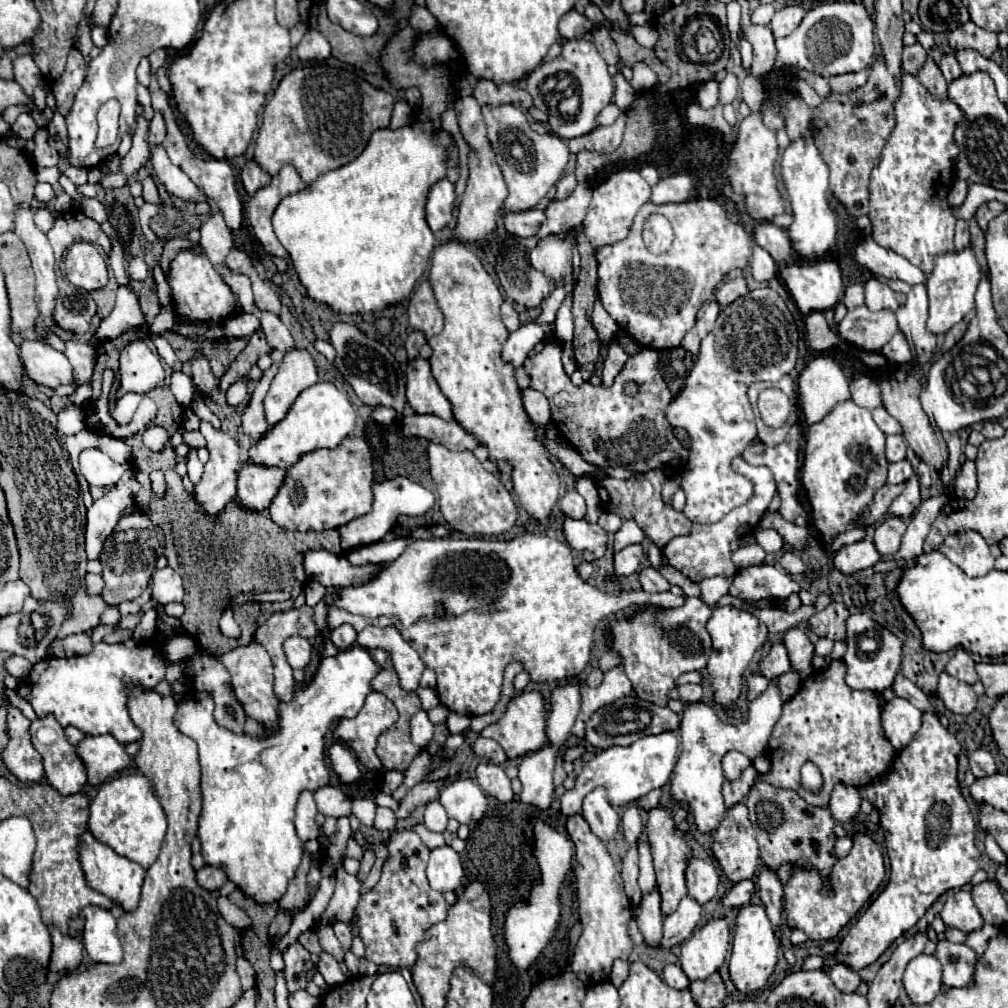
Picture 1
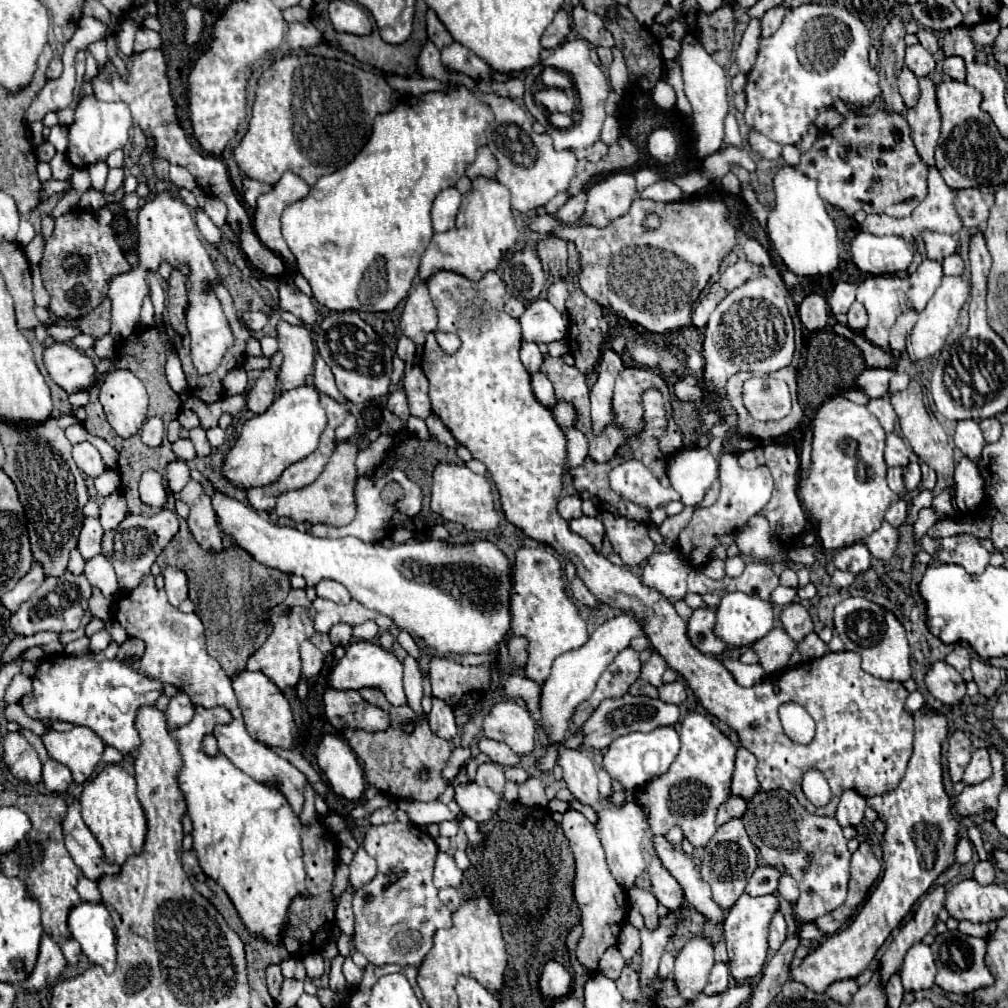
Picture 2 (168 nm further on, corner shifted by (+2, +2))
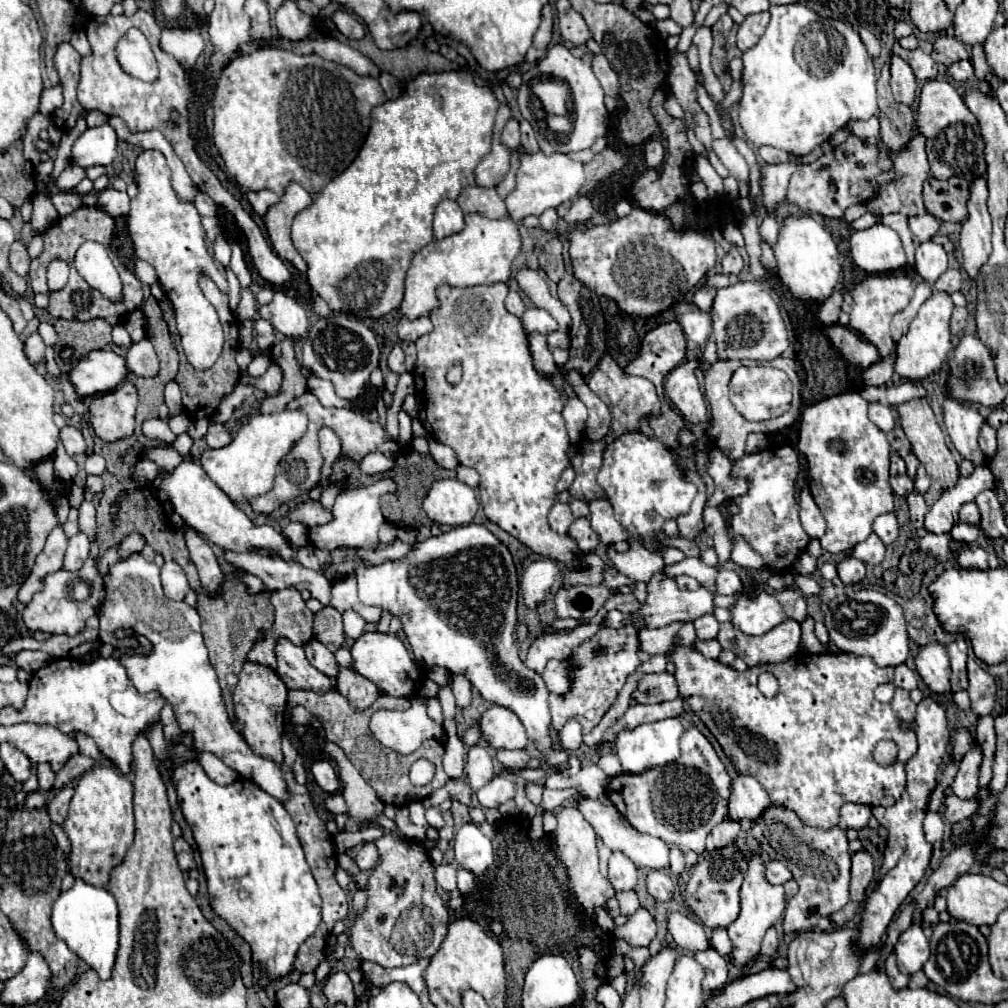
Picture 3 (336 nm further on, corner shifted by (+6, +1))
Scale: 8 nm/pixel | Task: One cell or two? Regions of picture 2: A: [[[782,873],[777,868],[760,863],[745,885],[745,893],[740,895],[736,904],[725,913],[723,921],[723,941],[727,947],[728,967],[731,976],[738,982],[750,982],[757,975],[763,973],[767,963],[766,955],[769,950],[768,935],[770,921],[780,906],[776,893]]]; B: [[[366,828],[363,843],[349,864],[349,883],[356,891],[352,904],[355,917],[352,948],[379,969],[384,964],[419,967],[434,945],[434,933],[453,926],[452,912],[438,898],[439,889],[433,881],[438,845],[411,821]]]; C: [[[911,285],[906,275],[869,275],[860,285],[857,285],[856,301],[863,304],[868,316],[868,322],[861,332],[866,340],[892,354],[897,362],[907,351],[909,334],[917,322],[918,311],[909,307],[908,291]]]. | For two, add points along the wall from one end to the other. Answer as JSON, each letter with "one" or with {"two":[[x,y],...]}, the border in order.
{"A":{"two":[[745,893],[747,892],[754,896],[773,892],[775,894]]},"B":{"two":[[361,844],[361,847],[375,861],[376,873],[369,881],[355,889]]},"C":{"two":[[910,308],[905,310],[895,320],[888,333],[889,345],[894,350],[903,352]]}}

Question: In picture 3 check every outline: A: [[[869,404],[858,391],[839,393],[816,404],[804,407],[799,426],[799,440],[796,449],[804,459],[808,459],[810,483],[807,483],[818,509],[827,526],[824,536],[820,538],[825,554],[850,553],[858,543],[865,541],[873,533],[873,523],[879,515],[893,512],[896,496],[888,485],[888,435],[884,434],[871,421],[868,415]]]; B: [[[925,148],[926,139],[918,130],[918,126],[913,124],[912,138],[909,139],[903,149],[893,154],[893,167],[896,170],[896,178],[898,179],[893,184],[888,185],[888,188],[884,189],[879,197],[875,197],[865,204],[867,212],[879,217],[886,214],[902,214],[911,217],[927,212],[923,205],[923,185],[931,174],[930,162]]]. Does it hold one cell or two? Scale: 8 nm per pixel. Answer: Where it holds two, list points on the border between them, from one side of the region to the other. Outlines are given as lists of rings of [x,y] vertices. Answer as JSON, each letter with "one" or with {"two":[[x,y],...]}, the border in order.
{"A":"one","B":"one"}

